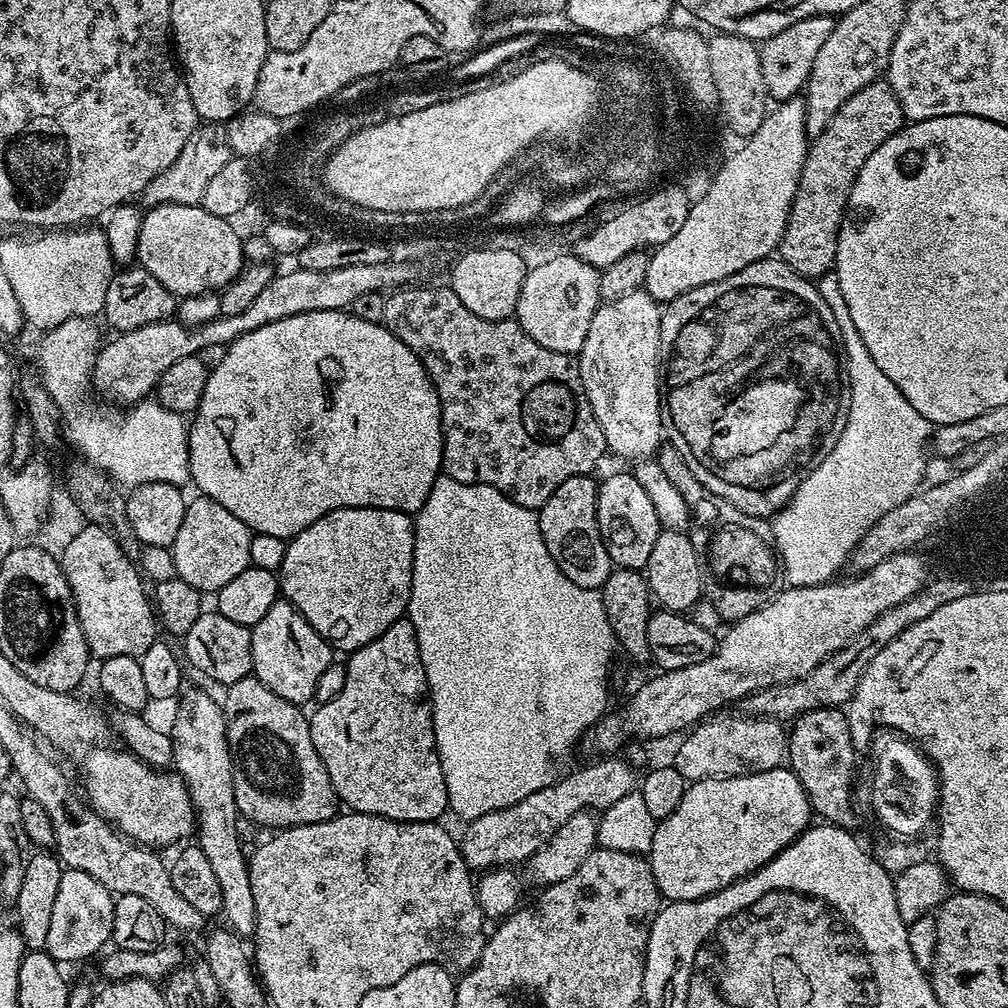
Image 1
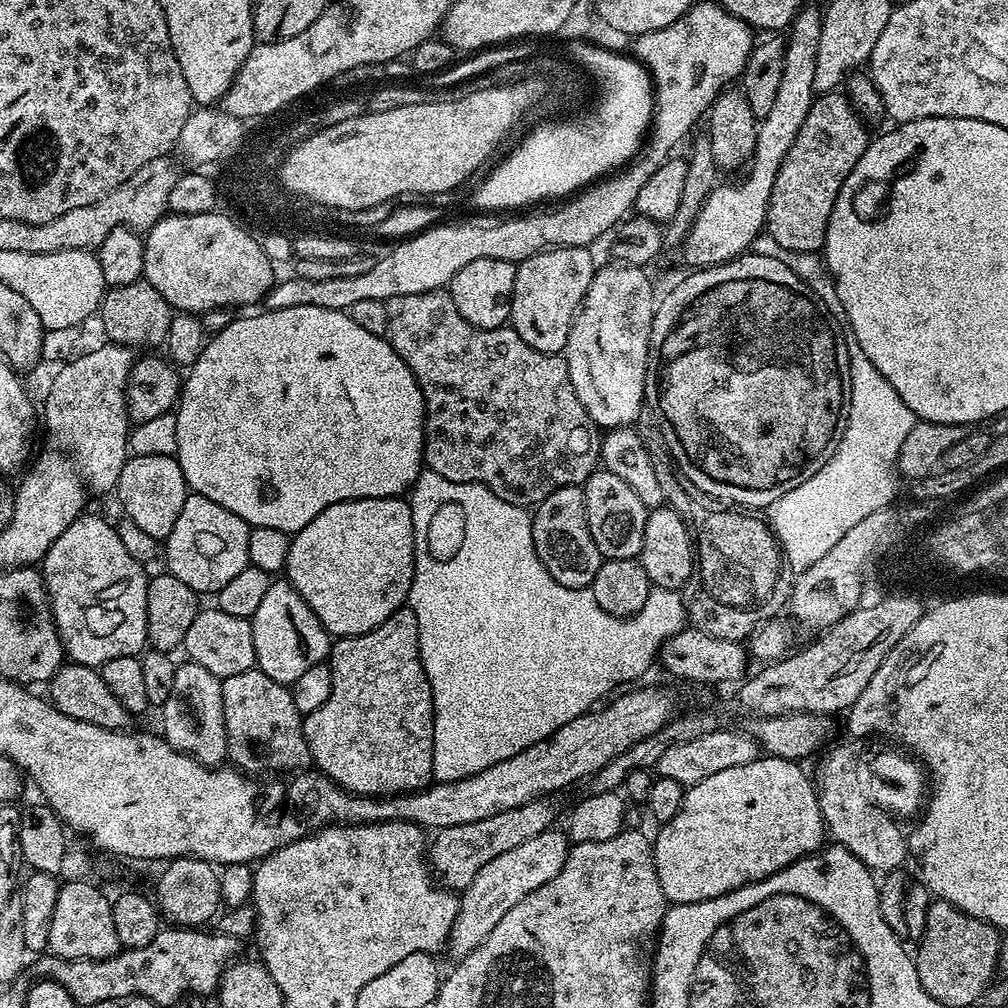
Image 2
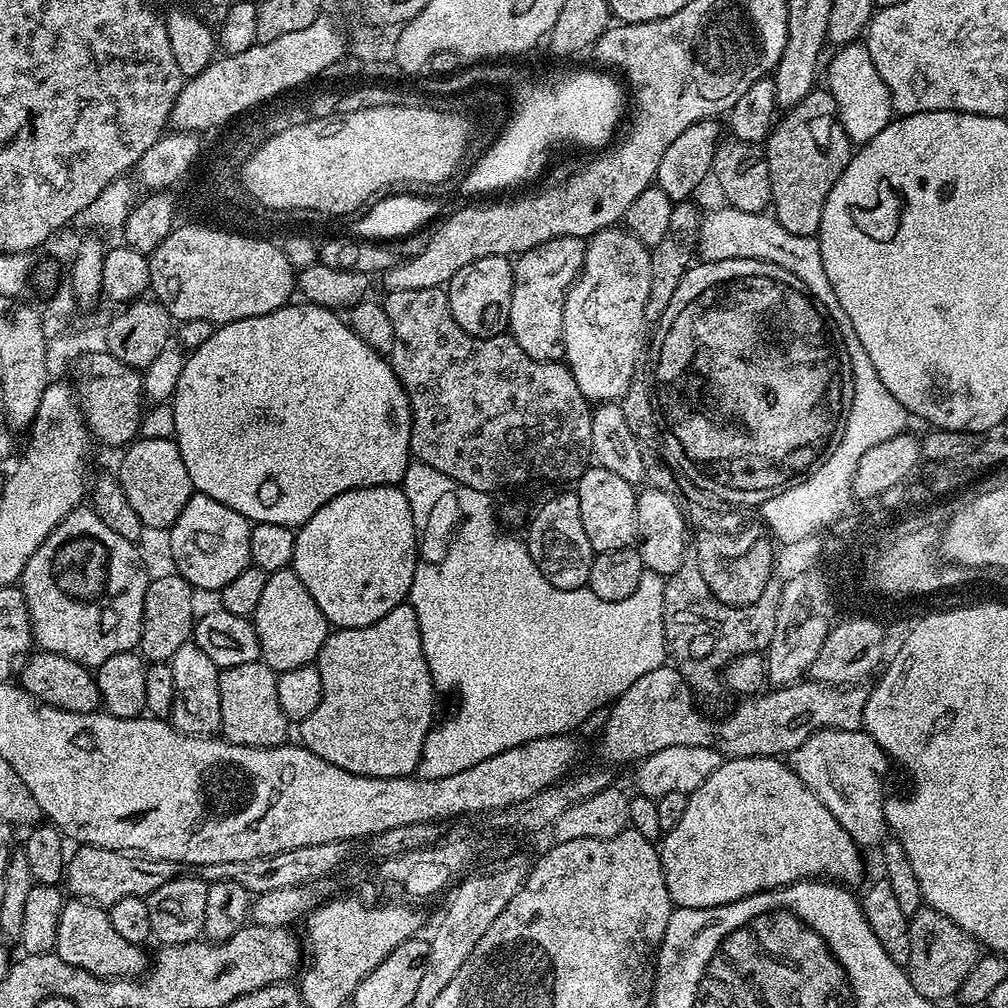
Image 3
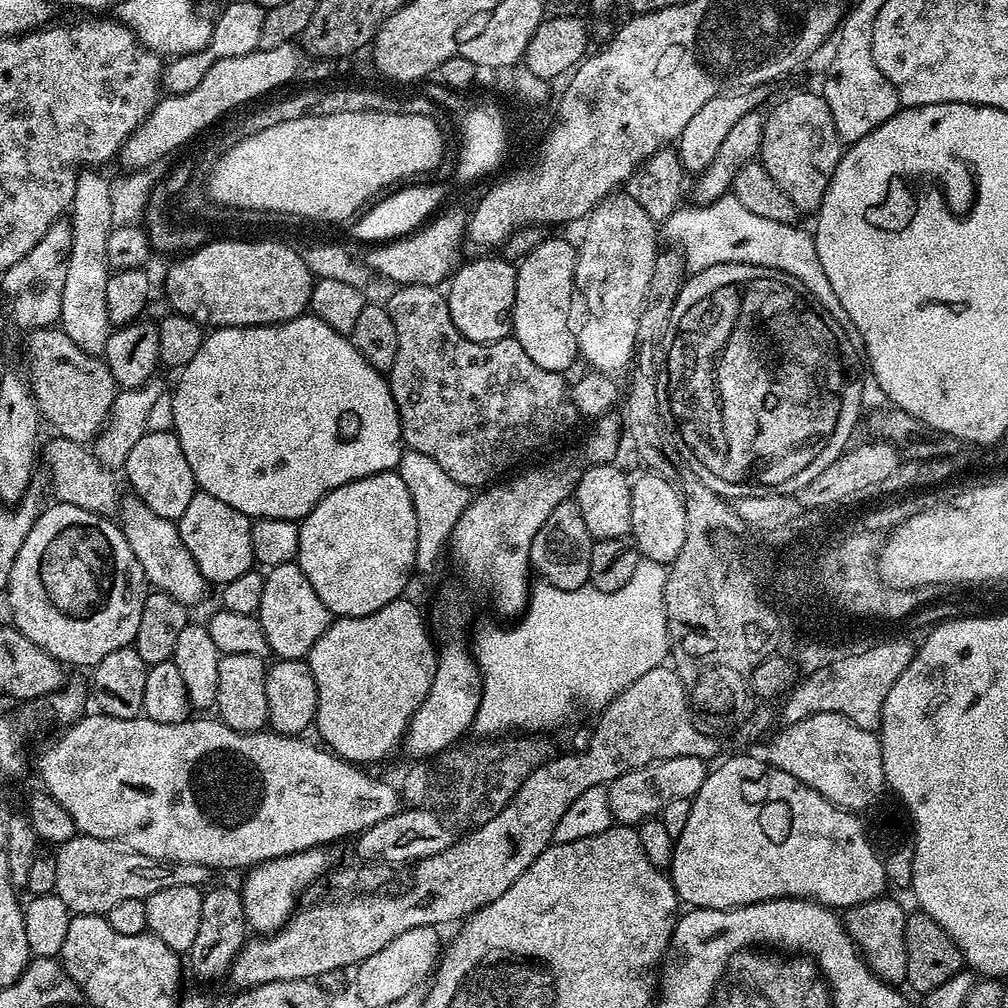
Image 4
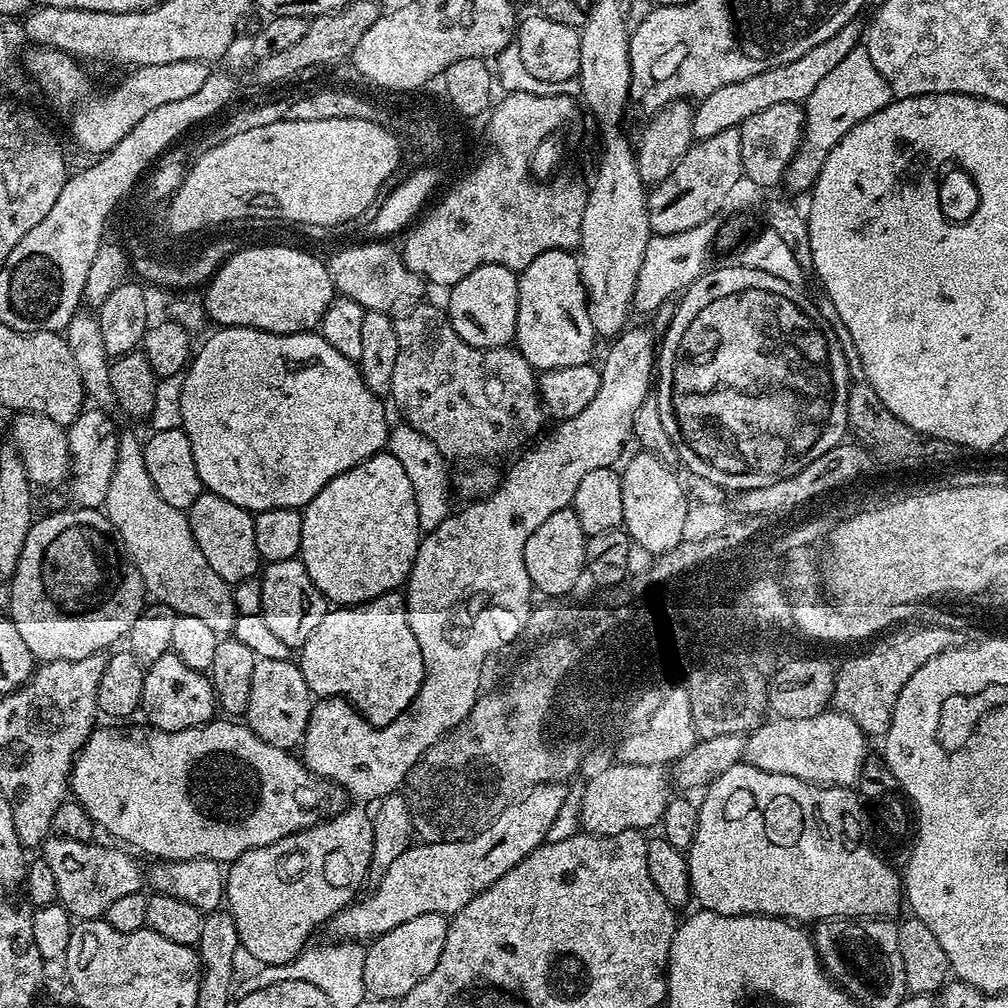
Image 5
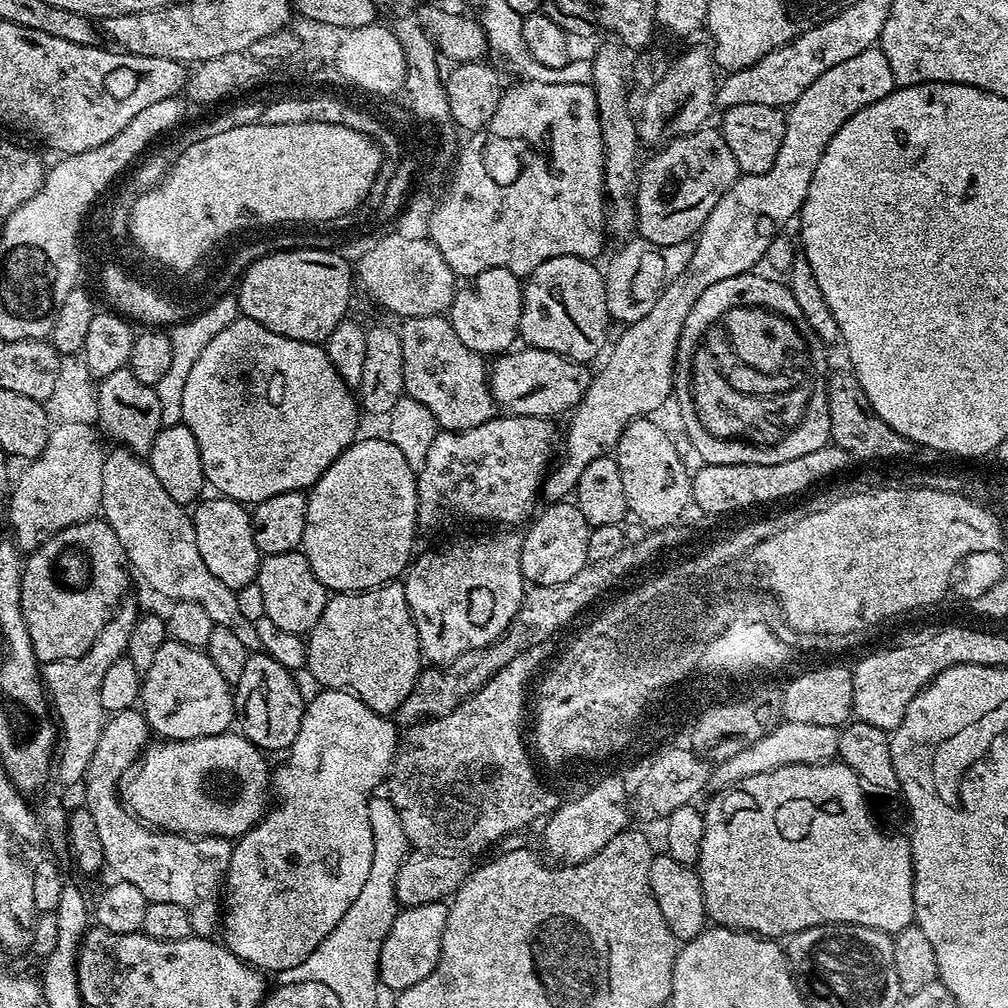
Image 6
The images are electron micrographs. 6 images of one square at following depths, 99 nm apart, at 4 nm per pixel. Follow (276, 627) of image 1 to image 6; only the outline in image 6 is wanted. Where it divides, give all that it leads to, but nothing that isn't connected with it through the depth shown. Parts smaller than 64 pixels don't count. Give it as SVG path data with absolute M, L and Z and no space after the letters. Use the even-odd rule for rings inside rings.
M300 550L263 557L254 582L262 590L262 602L266 606L266 618L270 622L276 623L282 630L301 634L311 632L312 627L318 622L318 618L322 618L322 610L330 595L328 589L322 586L322 582L318 582L314 570L310 570L310 562Z

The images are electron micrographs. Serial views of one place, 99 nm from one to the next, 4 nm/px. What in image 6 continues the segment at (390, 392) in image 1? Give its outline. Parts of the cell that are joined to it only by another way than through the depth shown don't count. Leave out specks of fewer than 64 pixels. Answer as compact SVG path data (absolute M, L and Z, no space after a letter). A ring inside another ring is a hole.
M237 318L230 322L230 326L226 326L226 330L222 330L222 334L214 334L214 338L210 338L210 346L206 346L202 354L198 354L198 362L194 362L194 367L190 369L190 378L182 389L182 423L198 441L205 481L211 487L213 484L220 491L217 493L221 497L241 502L252 500L253 505L266 502L266 498L274 498L276 492L286 494L311 489L312 485L318 482L320 475L357 439L356 412L358 413L358 400L353 389L344 384L321 345L298 342L282 334L274 334L265 324L247 318Z

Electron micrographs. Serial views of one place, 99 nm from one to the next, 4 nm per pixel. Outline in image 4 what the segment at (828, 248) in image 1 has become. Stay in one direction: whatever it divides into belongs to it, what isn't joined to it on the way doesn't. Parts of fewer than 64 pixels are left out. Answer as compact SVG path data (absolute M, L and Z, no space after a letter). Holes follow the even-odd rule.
M792 92L764 117L758 163L774 178L778 190L786 194L797 213L815 213L826 194L826 186L842 155L842 142L834 130L834 120L823 95Z

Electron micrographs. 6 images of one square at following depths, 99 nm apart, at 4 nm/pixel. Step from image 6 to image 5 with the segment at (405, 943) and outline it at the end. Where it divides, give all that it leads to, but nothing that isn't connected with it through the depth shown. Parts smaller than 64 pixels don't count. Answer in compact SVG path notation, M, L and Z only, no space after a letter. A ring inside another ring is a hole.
M418 914L418 918L410 918L410 922L402 922L402 926L394 926L394 930L386 930L386 934L376 937L365 947L365 990L369 997L377 1000L399 1001L400 997L410 994L434 966L438 966L438 958L442 958L442 946L446 946L449 917L442 914Z

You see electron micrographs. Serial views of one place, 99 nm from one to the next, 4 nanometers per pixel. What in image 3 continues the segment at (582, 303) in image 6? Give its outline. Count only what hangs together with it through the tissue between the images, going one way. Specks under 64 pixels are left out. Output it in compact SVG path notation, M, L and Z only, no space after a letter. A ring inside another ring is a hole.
M567 236L542 242L515 257L508 332L518 342L518 346L522 346L526 354L530 354L530 358L556 362L563 357L564 299L568 296L573 280L580 275L580 268L584 265L585 247L585 241L581 237Z

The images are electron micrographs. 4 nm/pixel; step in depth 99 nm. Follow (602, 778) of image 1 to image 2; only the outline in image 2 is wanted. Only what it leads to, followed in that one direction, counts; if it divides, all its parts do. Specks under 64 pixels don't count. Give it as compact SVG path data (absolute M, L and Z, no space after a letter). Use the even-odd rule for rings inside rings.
M548 798L531 800L526 806L518 806L514 810L506 810L502 814L494 814L494 818L482 818L482 822L466 822L462 826L441 828L431 837L430 847L426 855L429 865L437 873L444 875L443 887L449 890L463 890L474 882L474 874L486 866L486 862L498 858L498 854L506 854L506 850L514 850L514 846L522 846L522 842L530 842L530 838L538 838L538 834L549 831L556 820L556 808Z

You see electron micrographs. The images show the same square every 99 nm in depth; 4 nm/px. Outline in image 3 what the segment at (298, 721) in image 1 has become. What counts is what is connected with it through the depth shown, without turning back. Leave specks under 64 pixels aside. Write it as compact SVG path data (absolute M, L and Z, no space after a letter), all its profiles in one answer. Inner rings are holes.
M261 659L221 671L218 678L218 702L222 706L220 732L223 739L251 748L273 748L289 739L290 721L278 702L277 675Z

